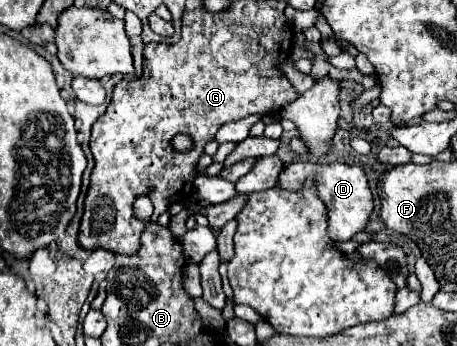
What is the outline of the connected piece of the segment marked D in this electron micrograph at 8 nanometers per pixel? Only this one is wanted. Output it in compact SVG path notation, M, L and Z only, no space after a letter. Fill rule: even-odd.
M313 164L311 170L319 176L319 196L329 208L329 236L337 242L347 242L365 230L373 214L373 194L365 170L349 164Z

